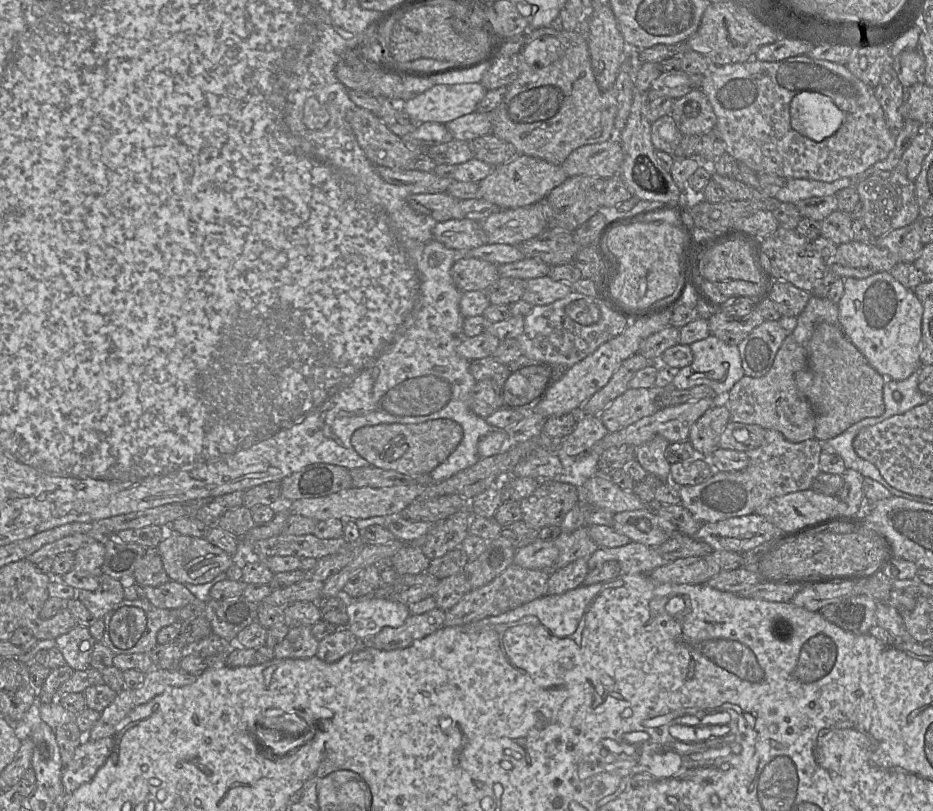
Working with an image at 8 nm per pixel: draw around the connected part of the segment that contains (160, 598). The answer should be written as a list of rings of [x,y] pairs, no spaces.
[[[169,580],[157,587],[144,587],[146,598],[160,609],[180,609],[196,600],[184,584]]]

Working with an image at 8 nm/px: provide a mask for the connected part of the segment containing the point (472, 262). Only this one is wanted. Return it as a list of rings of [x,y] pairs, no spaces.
[[[463,257],[451,269],[453,281],[462,292],[486,290],[499,279],[498,266],[474,257]]]

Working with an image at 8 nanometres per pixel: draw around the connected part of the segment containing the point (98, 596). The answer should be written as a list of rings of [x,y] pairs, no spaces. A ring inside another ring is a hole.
[[[103,573],[99,578],[99,582],[100,585],[95,591],[77,591],[77,598],[89,610],[93,619],[103,619],[115,605],[125,599],[125,582]]]

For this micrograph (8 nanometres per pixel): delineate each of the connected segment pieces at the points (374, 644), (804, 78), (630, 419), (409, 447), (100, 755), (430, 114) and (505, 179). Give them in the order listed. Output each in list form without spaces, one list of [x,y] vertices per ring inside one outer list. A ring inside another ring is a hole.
[[[437,607],[423,614],[410,615],[399,627],[384,628],[374,637],[361,641],[361,645],[382,651],[406,649],[414,642],[441,629],[445,615],[445,611]]]
[[[800,55],[775,62],[752,59],[711,66],[704,75],[700,89],[713,107],[717,117],[716,128],[725,143],[726,153],[756,173],[776,175],[784,179],[834,182],[864,172],[884,160],[895,146],[896,137],[887,126],[884,111],[874,95],[874,89],[858,79],[844,64]],[[802,91],[815,91],[828,96],[845,113],[840,128],[821,142],[802,136],[791,126],[790,103]]]
[[[628,388],[622,395],[613,400],[598,416],[608,433],[618,432],[656,413],[659,407],[659,396],[663,390],[651,388]]]
[[[440,418],[415,424],[377,424],[357,429],[351,437],[353,449],[370,466],[404,475],[429,474],[443,463],[461,443],[462,426],[453,419]]]
[[[112,736],[99,740],[84,738],[71,762],[66,766],[63,764],[62,783],[67,795],[94,778],[111,755],[113,748]]]
[[[480,82],[437,85],[399,104],[415,125],[426,122],[447,124],[476,111],[486,93]]]
[[[516,155],[511,160],[497,166],[482,181],[475,198],[487,200],[499,209],[514,209],[539,202],[567,179],[561,165],[549,163],[528,155]]]

